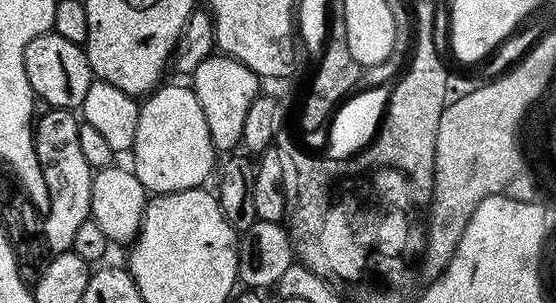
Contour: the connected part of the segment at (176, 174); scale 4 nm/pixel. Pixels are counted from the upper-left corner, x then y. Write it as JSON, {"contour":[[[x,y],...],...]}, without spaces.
{"contour":[[[165,83],[144,98],[131,150],[131,168],[144,189],[160,195],[204,186],[213,169],[213,156],[215,150],[203,107],[199,107],[199,99],[188,84]]]}

